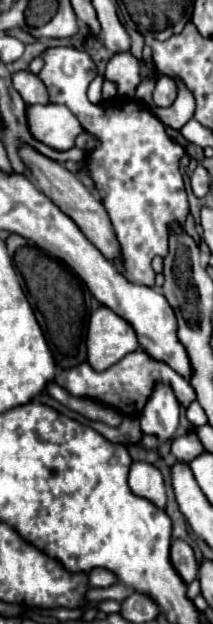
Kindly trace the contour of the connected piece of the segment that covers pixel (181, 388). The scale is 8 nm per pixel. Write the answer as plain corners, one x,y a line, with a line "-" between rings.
137,350
137,352
127,354
121,362
117,362
115,366
111,366
111,368
107,368
103,372
93,370
89,364
81,364
81,366
77,366
73,370
61,372
55,382
59,386
65,386
71,394
99,400
103,404
109,404
109,406
121,410
125,416
135,416
135,418
141,416
141,410
143,410
145,402
149,400
149,394
151,394
155,382
169,384
173,388
173,392
177,394
177,400
179,400
179,404
183,408
187,408
195,400
195,390
189,386
189,382
183,376
179,376
167,364
149,358
149,354
143,352
143,350

